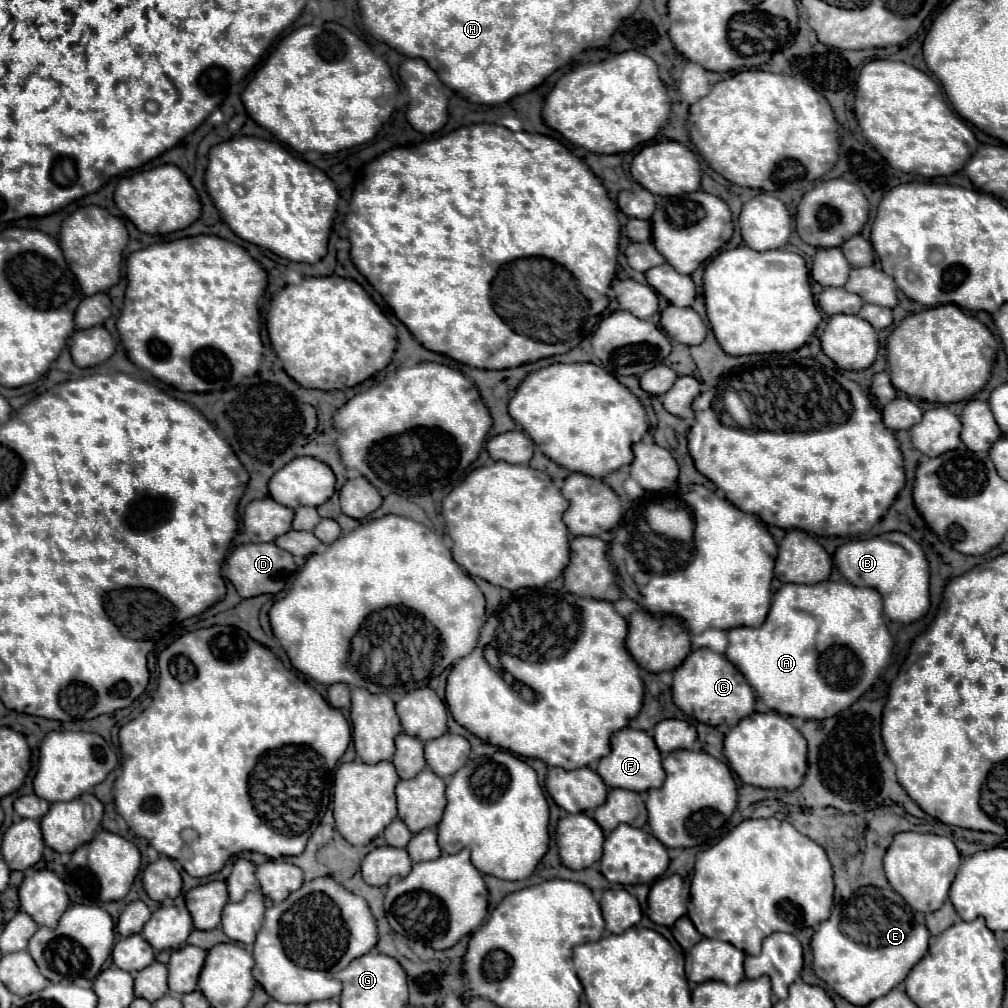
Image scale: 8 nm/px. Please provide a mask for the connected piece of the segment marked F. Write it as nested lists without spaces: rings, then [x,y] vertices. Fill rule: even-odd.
[[[622,729],[612,735],[612,753],[600,759],[598,775],[604,779],[608,787],[622,787],[628,791],[648,791],[652,787],[662,787],[664,771],[662,757],[658,747],[654,747],[654,739],[646,731],[638,729]]]

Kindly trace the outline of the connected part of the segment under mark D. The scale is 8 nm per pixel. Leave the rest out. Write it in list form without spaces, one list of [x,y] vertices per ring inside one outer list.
[[[276,543],[238,545],[224,561],[224,577],[236,587],[242,599],[250,599],[264,593],[276,595],[286,587],[288,579],[294,575],[296,575],[294,557],[288,551],[282,551]]]

